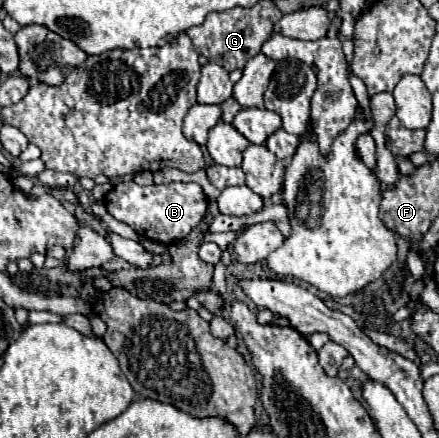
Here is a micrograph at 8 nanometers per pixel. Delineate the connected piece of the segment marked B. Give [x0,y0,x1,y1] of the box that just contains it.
[106,180,208,244]

